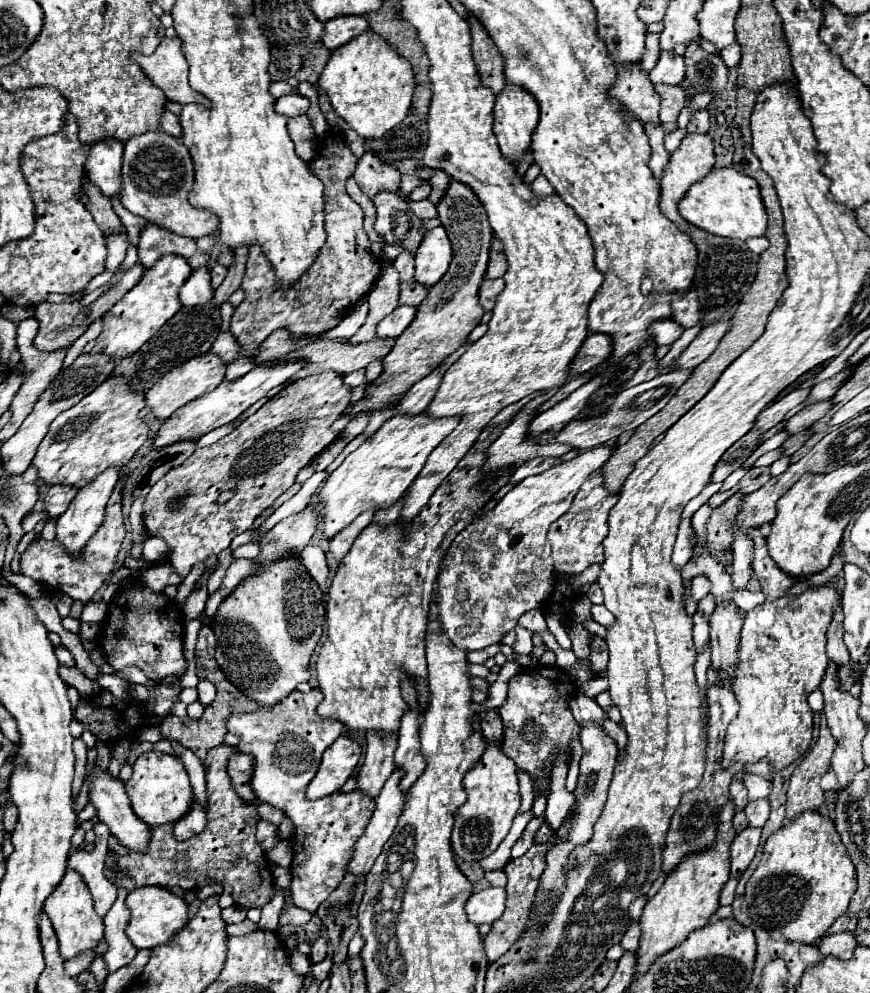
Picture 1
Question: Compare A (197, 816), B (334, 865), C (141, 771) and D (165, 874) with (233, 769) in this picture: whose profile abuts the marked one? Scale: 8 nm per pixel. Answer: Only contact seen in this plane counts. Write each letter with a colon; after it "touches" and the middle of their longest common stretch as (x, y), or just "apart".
A: apart
B: touches (250, 772)
C: apart
D: touches (230, 782)

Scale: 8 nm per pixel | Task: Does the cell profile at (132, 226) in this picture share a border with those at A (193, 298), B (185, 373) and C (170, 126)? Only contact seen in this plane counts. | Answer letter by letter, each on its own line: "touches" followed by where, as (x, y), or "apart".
A: apart
B: apart
C: apart

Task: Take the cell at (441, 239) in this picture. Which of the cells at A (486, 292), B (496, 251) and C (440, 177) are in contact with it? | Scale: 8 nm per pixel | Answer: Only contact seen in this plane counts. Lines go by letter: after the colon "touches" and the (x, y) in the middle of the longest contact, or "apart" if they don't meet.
A: apart
B: apart
C: apart

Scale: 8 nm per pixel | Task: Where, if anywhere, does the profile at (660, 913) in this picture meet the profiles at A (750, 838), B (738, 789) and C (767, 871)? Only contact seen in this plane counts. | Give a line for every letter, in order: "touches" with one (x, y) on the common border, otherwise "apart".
A: touches (729, 855)
B: touches (734, 803)
C: apart

